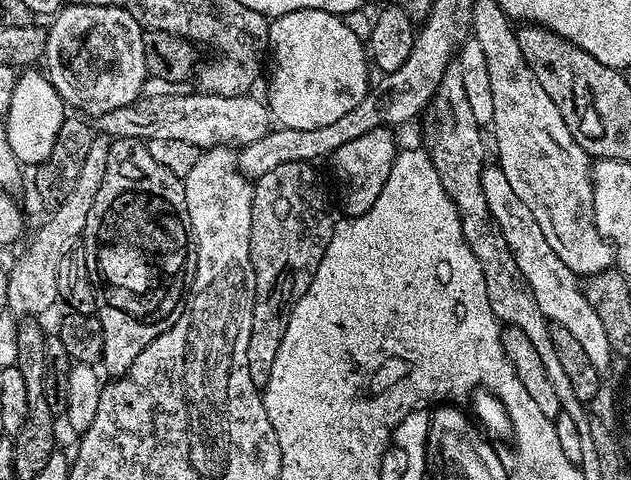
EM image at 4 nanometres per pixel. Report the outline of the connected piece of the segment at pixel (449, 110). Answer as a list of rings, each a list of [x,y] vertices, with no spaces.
[[[456,63],[446,67],[442,81],[438,83],[433,100],[424,114],[424,119],[425,137],[430,141],[430,145],[427,145],[429,158],[435,163],[435,171],[439,171],[443,191],[447,191],[451,203],[455,203],[459,211],[464,238],[478,259],[480,270],[483,271],[487,299],[492,313],[497,317],[498,322],[517,328],[527,335],[551,379],[551,387],[555,387],[555,395],[559,395],[563,412],[571,415],[576,428],[581,431],[587,429],[590,410],[586,402],[580,401],[575,395],[575,390],[563,372],[559,354],[555,352],[555,343],[551,339],[551,322],[545,318],[543,311],[539,311],[531,285],[519,270],[509,245],[493,221],[491,211],[488,210],[481,178],[481,173],[487,166],[485,145],[481,142],[483,129],[478,125],[475,115],[471,112],[471,106],[467,103],[467,94],[463,88],[463,71],[459,71]]]

